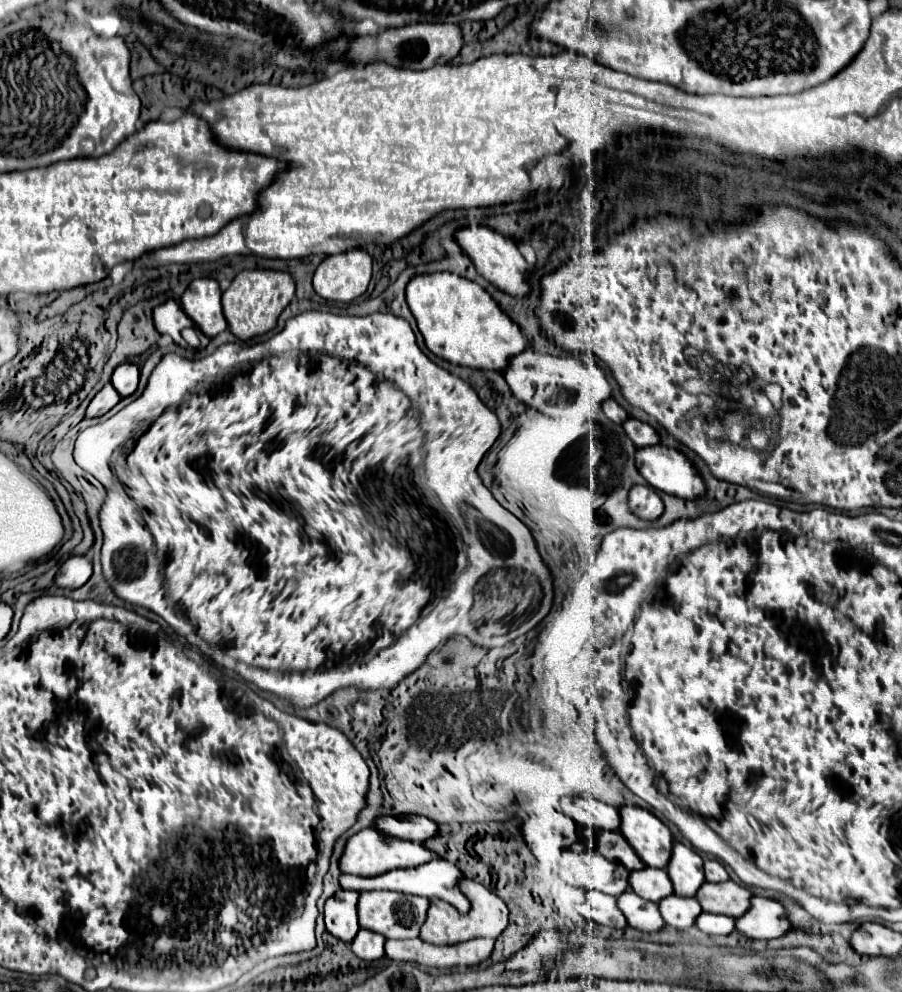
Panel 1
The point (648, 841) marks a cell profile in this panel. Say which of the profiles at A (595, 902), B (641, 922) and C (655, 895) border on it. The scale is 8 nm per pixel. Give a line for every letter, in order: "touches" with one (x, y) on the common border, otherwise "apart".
A: apart
B: apart
C: touches (655, 867)

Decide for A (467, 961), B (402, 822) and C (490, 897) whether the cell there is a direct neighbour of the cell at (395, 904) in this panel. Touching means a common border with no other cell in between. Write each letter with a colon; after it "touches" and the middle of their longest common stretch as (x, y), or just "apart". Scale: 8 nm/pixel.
A: touches (402, 938)
B: apart
C: touches (425, 919)

